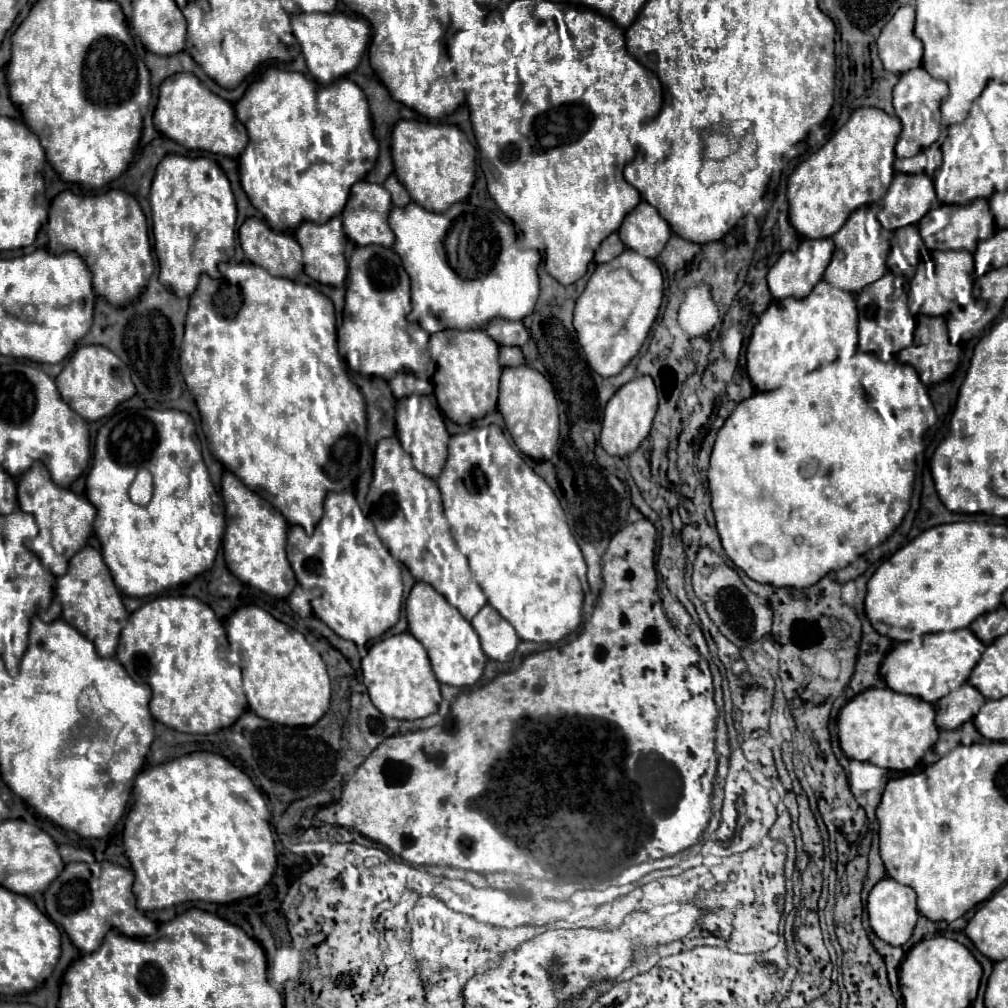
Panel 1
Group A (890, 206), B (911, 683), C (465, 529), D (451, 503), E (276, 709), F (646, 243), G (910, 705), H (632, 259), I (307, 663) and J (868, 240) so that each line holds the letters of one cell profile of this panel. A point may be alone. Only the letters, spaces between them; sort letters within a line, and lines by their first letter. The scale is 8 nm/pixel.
A
B
C D
E I
F
G
H
J

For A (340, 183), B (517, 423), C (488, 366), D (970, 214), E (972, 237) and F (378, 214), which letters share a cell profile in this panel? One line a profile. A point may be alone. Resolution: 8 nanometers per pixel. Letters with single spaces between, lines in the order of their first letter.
A
B
C
D E
F

